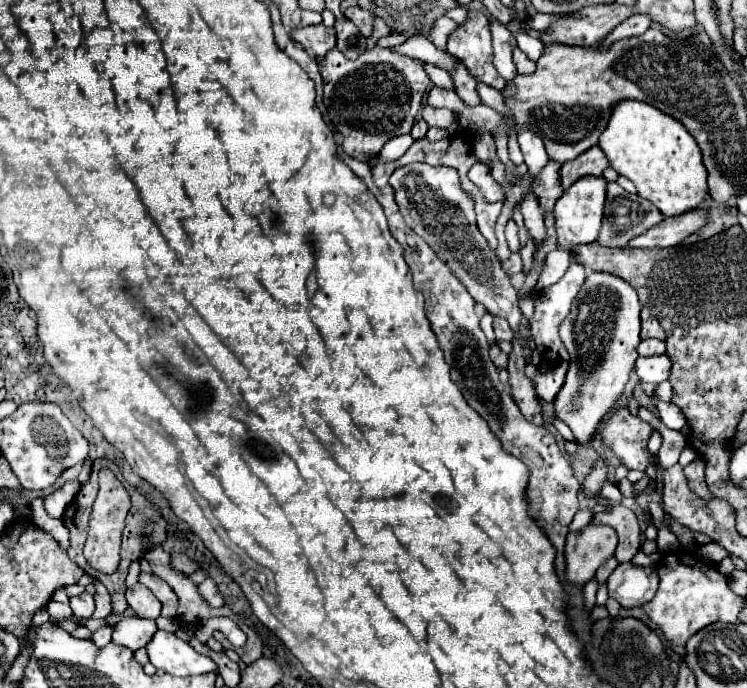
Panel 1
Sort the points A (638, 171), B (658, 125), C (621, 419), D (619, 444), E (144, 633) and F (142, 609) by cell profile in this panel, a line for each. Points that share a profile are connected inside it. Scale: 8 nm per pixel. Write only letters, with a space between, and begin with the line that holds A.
A B
C D
E
F

